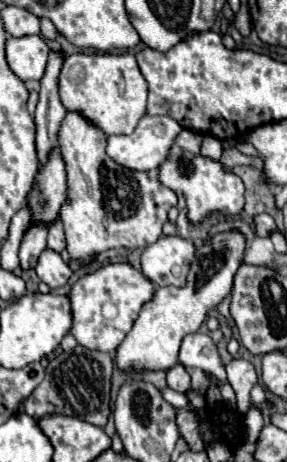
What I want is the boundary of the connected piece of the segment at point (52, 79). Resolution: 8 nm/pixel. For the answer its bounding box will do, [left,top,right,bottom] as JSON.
[36,52,66,164]

